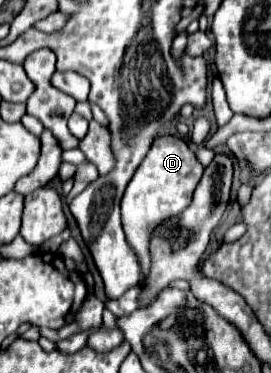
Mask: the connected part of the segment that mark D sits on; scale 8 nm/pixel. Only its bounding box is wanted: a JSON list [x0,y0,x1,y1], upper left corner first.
[122,135,202,275]

